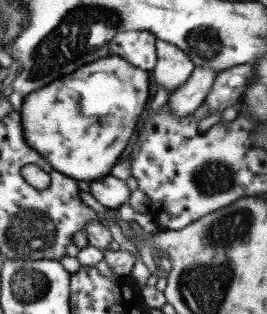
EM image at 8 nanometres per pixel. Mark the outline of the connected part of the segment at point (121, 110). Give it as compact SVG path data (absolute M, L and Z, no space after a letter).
M116 55L88 63L23 96L19 111L23 138L30 148L52 165L52 169L68 178L88 183L104 178L109 175L114 164L120 161L119 155L128 145L130 135L138 130L142 123L148 107L148 85L150 81L147 71L128 65Z

